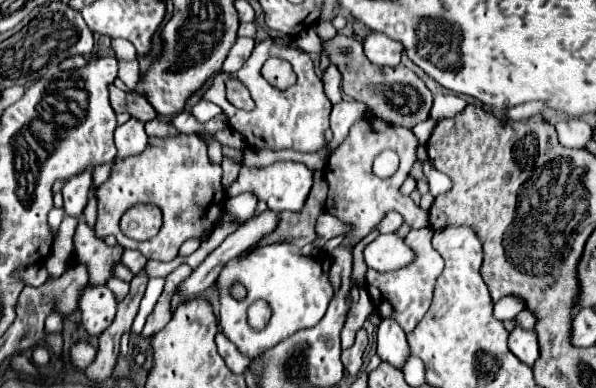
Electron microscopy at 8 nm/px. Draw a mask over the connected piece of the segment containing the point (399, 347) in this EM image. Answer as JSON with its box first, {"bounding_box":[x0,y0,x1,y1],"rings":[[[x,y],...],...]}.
{"bounding_box":[378,319,410,371],"rings":[[[382,319],[378,325],[378,357],[402,371],[406,359],[410,357],[410,347],[406,343],[406,333],[392,319]]]}

